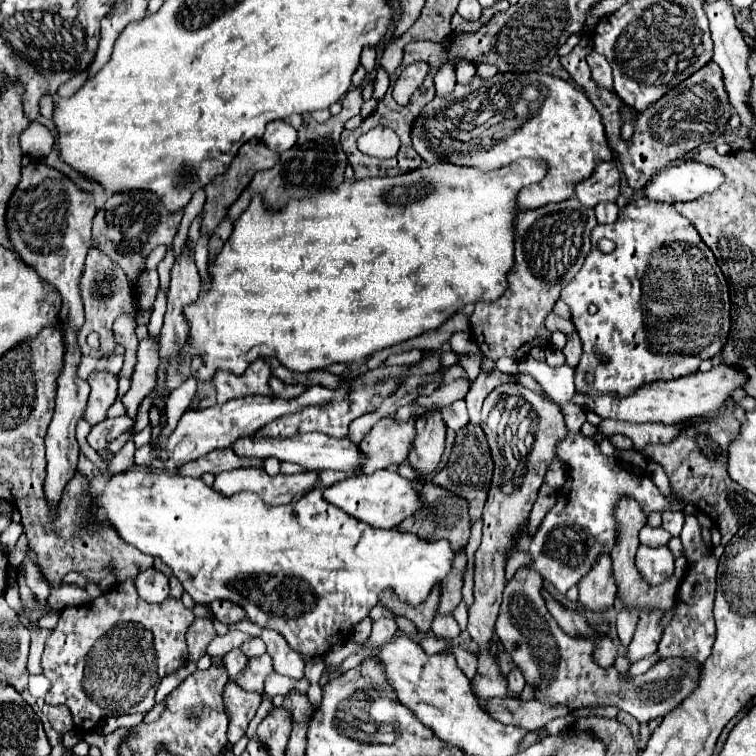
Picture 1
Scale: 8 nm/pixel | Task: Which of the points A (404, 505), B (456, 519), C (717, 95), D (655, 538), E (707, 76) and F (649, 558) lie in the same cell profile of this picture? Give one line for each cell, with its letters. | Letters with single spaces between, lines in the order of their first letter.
A
B
C E
D
F

